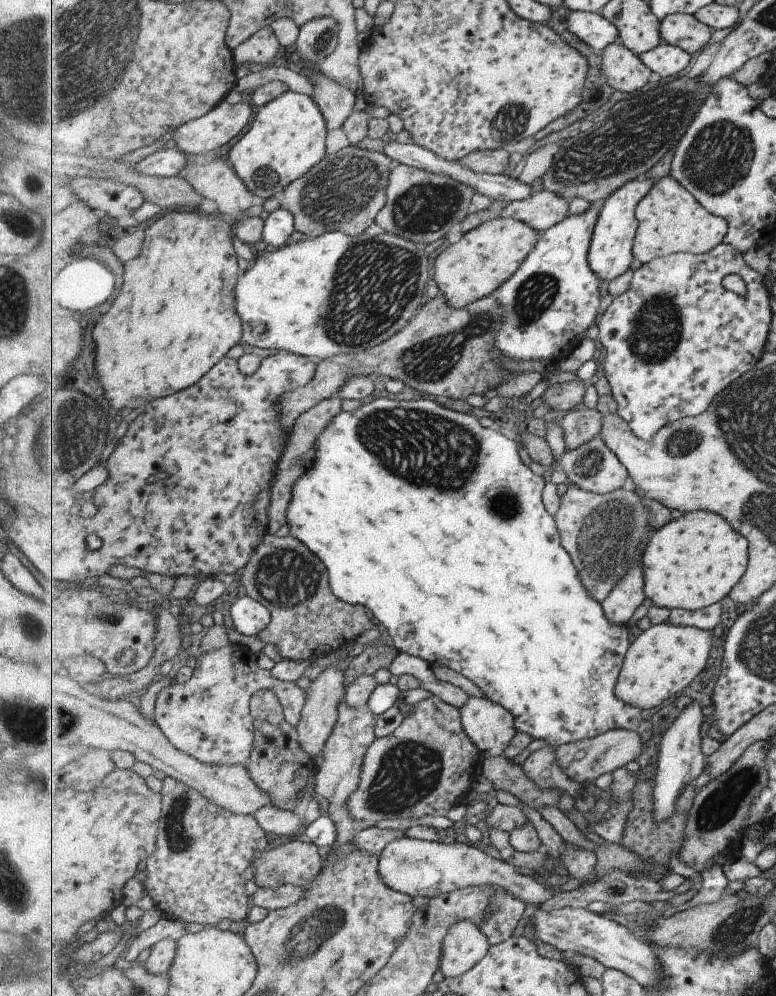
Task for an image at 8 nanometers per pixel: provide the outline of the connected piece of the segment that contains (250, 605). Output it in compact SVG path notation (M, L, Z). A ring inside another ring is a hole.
M240 593L230 605L234 627L247 636L258 637L271 624L271 612L252 596Z

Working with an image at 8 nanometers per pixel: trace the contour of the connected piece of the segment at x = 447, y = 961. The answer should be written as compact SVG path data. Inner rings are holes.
M459 920L449 930L443 956L441 970L445 978L457 978L477 966L487 954L491 944L484 932L471 920Z

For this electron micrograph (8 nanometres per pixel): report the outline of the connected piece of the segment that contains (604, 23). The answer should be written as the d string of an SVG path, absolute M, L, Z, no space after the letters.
M571 12L565 21L568 31L582 40L588 50L603 51L620 38L620 30L602 13Z

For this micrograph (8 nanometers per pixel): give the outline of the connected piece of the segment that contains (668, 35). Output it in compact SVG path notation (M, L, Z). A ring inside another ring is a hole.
M672 14L661 22L662 40L684 48L689 54L701 52L711 42L713 31L713 28L690 14Z

